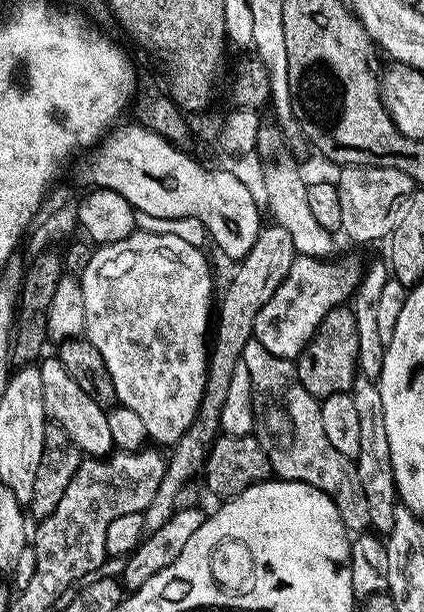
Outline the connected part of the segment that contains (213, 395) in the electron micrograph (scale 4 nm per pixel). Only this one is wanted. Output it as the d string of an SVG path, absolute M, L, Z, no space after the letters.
M275 224L263 227L258 233L252 250L239 261L238 270L231 278L221 300L216 306L214 331L210 344L210 351L204 372L203 390L199 397L197 416L192 425L173 445L167 457L164 479L160 482L160 489L152 502L148 504L143 516L147 533L155 532L177 511L178 498L184 486L203 469L206 454L210 446L218 438L221 428L219 426L220 412L228 396L229 383L232 382L233 371L241 363L244 346L253 339L256 316L264 308L269 298L272 298L280 283L284 282L291 270L292 262L297 252L292 238L285 228Z

